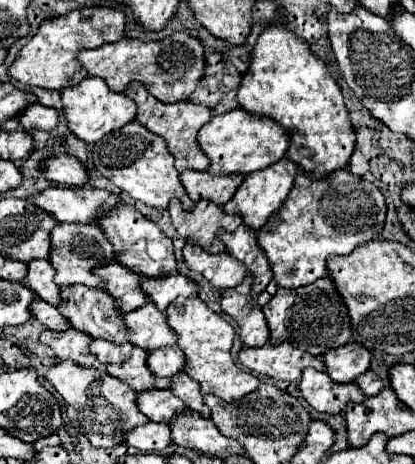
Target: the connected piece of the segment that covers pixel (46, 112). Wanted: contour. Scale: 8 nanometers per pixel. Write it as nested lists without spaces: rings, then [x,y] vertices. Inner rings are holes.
[[[31,105],[19,115],[19,123],[27,131],[53,131],[57,127],[59,113],[53,107],[45,105]]]

